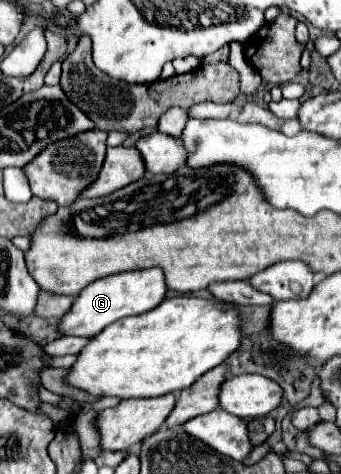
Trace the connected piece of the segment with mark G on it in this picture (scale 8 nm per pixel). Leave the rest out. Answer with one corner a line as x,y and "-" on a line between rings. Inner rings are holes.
149,268
149,270
133,270
133,272
119,272
105,276
101,280
91,282
85,290
81,290
65,318
61,318
57,330
63,336
97,336
105,326
127,318
137,316
147,310
153,310
165,296
165,278
161,268

